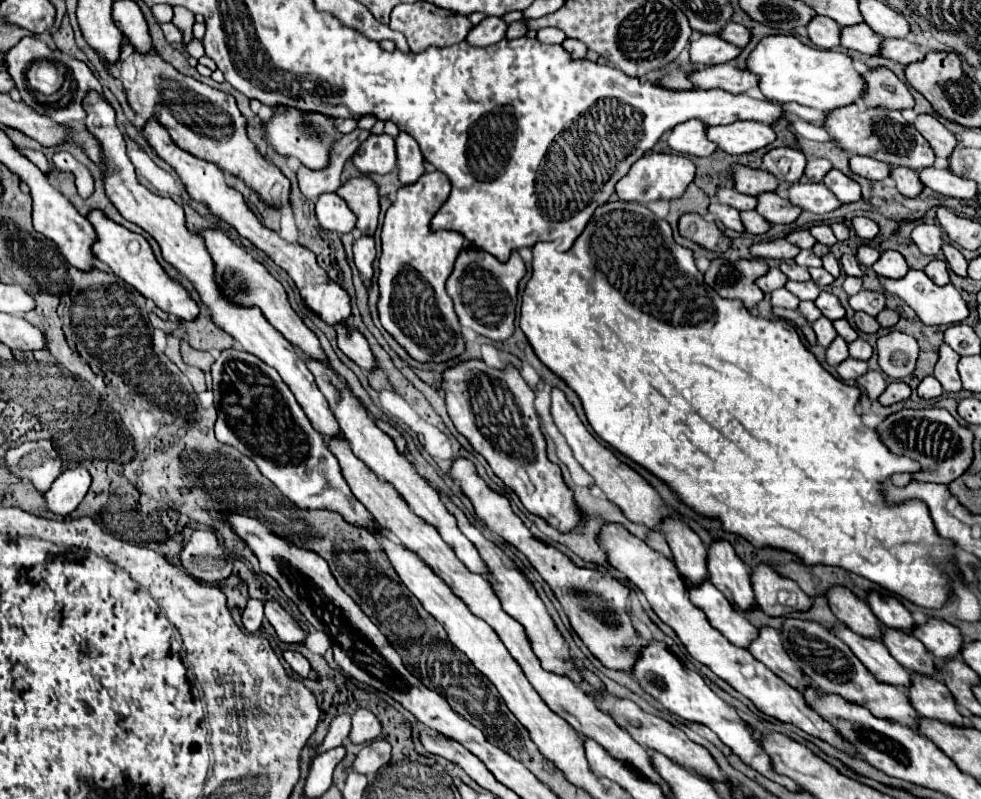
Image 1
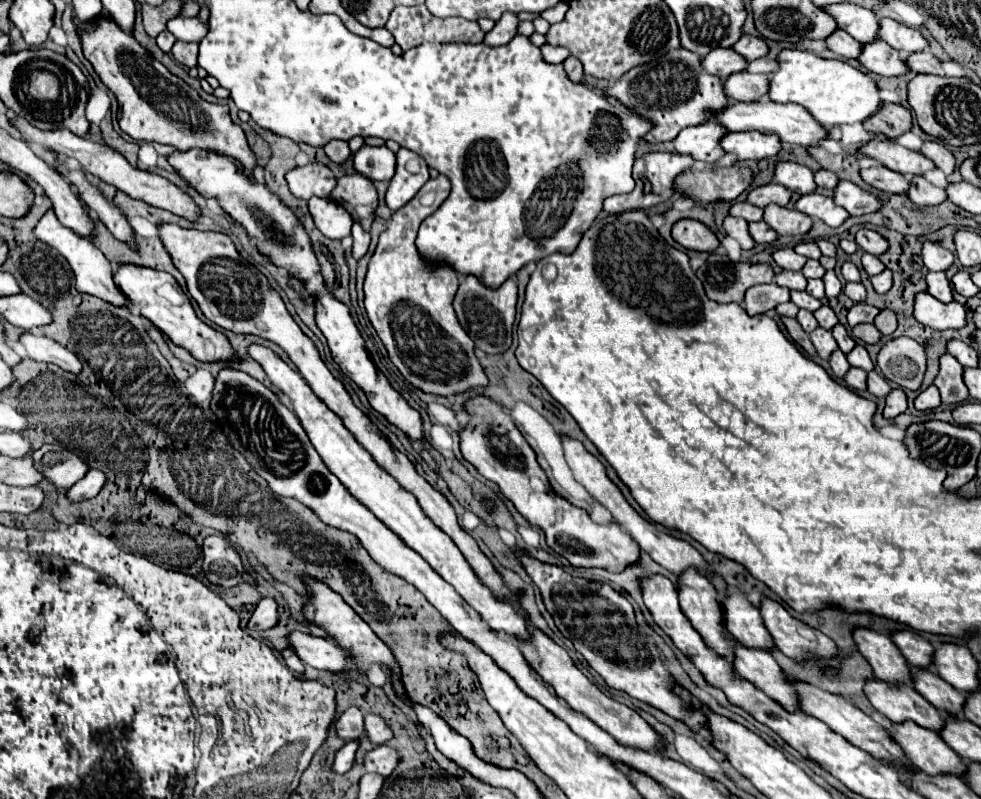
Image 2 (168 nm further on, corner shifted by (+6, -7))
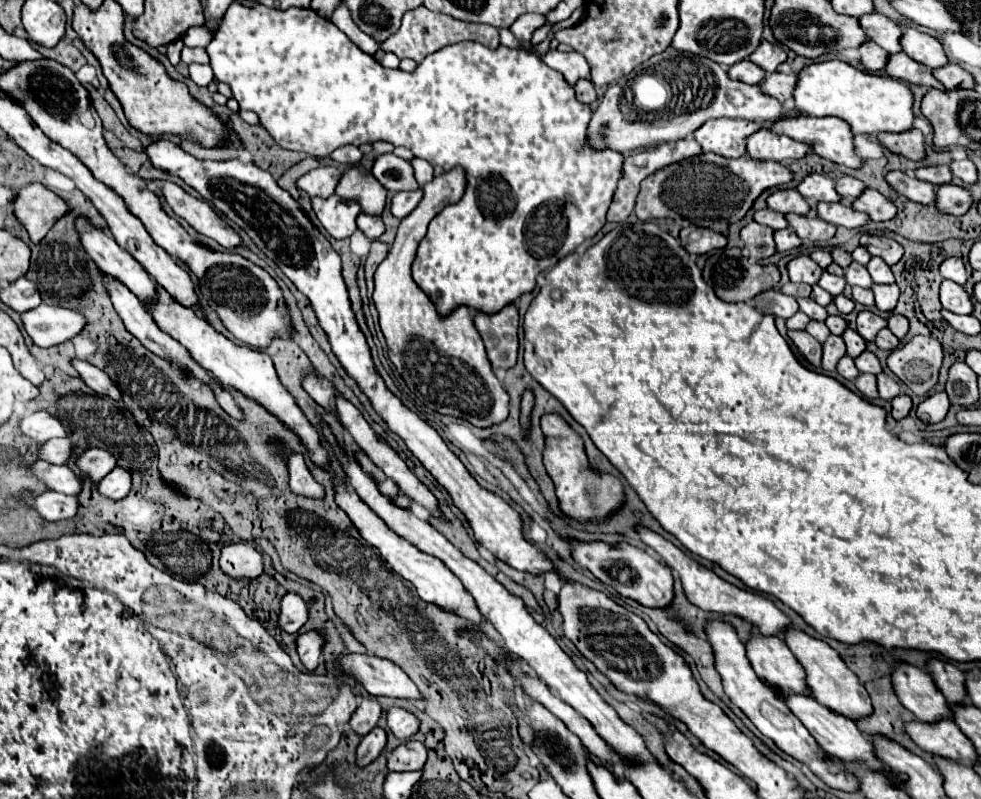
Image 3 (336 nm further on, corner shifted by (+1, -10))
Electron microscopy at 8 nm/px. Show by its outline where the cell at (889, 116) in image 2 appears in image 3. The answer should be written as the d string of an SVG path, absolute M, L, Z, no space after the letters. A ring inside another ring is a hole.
M911 129L905 133L879 133L877 139L891 153L903 155L913 161L921 161L927 155L925 147L923 147L923 135L919 129Z

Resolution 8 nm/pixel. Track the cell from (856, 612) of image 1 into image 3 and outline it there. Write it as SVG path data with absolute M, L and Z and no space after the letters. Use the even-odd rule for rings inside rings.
M895 665L893 687L899 701L923 723L953 719L953 707L945 701L933 679L913 665Z

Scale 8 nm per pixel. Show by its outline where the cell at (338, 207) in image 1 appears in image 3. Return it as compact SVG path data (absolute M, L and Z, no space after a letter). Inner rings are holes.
M331 195L327 199L313 197L311 205L313 205L313 211L315 211L317 219L321 221L321 225L325 227L325 231L333 239L351 237L351 233L357 229L355 219L361 211L359 203L353 203L349 199L341 199L337 195Z

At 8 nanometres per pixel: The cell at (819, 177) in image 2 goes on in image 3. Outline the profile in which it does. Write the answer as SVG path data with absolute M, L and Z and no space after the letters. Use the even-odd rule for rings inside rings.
M841 177L837 179L837 191L841 195L840 203L851 206L853 199L857 199L857 195L861 195L861 191L865 191L865 183L861 183L855 177Z

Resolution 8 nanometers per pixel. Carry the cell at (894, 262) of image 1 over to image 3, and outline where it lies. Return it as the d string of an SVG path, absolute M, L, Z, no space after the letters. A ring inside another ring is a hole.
M873 285L875 305L879 311L893 311L899 299L899 287L893 285Z

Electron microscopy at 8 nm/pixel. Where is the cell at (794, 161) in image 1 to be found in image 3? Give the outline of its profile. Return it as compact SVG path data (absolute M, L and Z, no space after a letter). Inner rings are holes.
M807 175L797 191L809 201L839 201L841 195L835 191L835 181L823 175Z

